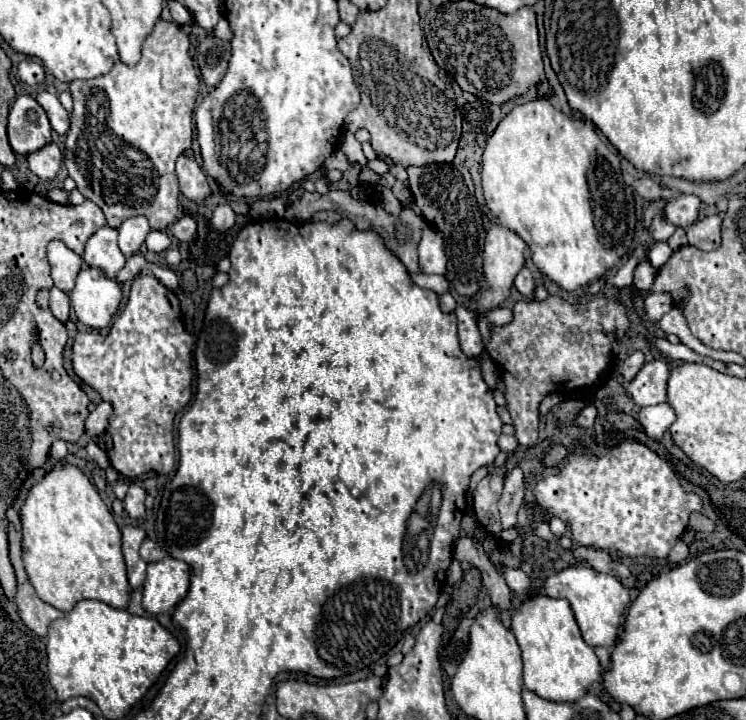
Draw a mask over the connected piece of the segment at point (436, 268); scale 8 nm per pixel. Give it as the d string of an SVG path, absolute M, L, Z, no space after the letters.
M425 226L419 242L419 270L423 274L445 274L447 256L443 252L443 240L437 230Z

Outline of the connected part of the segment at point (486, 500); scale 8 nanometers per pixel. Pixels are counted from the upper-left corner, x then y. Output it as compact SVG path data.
M488 474L477 484L475 492L473 492L473 500L475 500L475 514L479 524L491 532L493 536L497 536L499 540L511 544L517 536L517 530L503 530L501 522L499 522L499 510L497 510L497 500L501 496L503 490L503 478L497 474Z

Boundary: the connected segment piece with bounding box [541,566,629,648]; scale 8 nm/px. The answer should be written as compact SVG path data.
M571 566L571 568L565 568L565 570L549 576L545 580L545 584L541 586L541 594L551 596L551 598L569 600L569 604L575 612L575 620L581 628L583 640L589 646L593 646L593 648L595 646L603 646L603 648L615 646L617 634L621 628L621 618L629 604L629 592L617 578L613 578L609 574L601 574L601 572L593 570L591 566Z

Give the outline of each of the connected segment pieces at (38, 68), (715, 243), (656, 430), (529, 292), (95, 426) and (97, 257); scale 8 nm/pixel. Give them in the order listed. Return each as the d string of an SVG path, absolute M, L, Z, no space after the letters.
M25 60L19 64L19 76L25 84L31 84L31 86L37 86L45 80L45 70L39 62L33 62L33 60Z
M715 214L703 220L697 220L687 228L687 238L689 238L689 244L699 250L705 250L705 252L717 250L721 244L721 216Z
M667 402L655 404L655 406L645 406L639 410L641 426L645 428L647 436L657 438L657 440L669 430L673 420L675 420L675 412Z
M523 266L515 278L515 288L527 298L527 300L533 300L533 290L535 290L535 282L533 282L533 276L529 272L527 266Z
M101 402L101 404L97 404L97 408L89 414L89 418L87 418L87 422L85 422L85 428L87 428L87 434L101 434L105 428L107 428L107 424L109 424L109 414L113 412L113 406L111 406L111 402Z
M105 226L99 228L85 244L85 254L83 260L93 266L99 268L105 278L115 278L117 272L125 266L125 256L121 254L119 246L117 246L117 230Z

